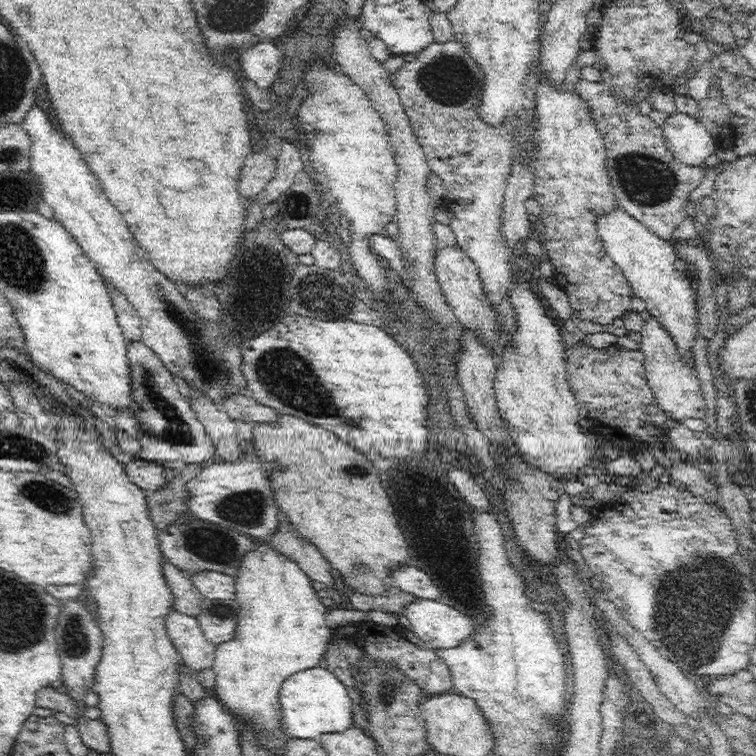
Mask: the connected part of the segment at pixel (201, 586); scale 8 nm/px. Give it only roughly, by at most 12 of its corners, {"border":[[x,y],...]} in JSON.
{"border":[[200,572],[192,579],[205,599],[236,600],[236,577]]}

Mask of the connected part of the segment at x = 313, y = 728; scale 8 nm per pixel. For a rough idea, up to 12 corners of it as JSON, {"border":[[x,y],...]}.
{"border":[[319,665],[280,690],[291,738],[350,730],[353,701]]}

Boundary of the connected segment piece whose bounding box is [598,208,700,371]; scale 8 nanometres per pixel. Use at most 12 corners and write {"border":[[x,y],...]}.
{"border":[[621,208],[598,222],[608,256],[692,365],[696,286],[673,243]]}

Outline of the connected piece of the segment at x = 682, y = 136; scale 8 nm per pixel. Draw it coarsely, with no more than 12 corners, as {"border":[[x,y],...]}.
{"border":[[668,112],[662,127],[677,160],[701,167],[717,146],[701,119]]}

